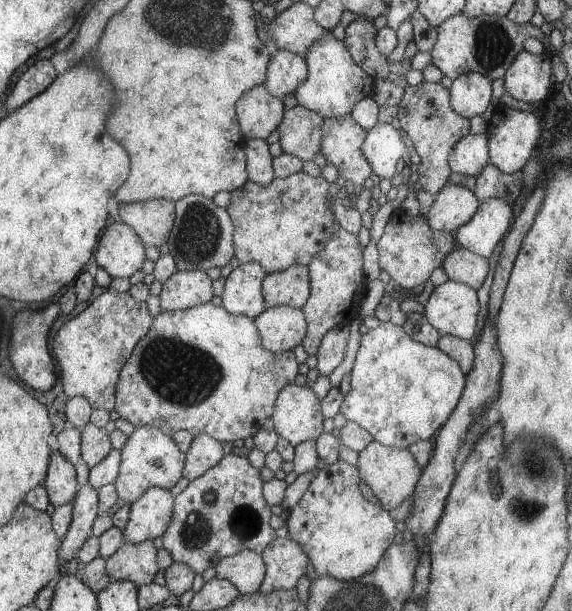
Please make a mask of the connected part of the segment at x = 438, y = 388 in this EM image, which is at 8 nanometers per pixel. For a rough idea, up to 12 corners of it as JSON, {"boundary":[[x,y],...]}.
{"boundary":[[382,322],[362,335],[339,413],[375,441],[430,440],[467,378]]}

